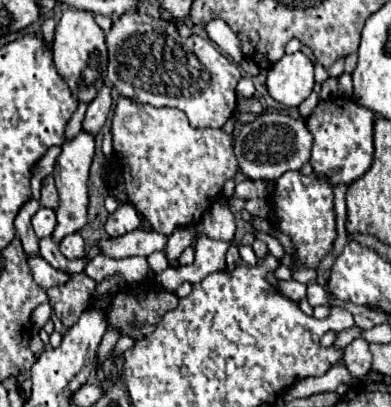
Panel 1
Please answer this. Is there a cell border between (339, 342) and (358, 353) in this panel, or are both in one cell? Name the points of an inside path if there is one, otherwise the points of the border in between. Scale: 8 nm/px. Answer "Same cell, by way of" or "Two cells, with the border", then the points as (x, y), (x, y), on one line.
Two cells, with the border (343, 350), (358, 335), (360, 335)

